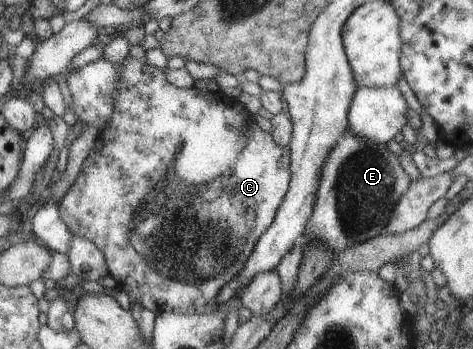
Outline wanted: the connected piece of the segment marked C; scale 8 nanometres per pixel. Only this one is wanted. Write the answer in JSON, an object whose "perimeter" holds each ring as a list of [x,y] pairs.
{"perimeter":[[[140,44],[128,48],[121,66],[119,82],[113,92],[111,116],[95,138],[93,148],[83,160],[83,166],[75,182],[67,189],[65,196],[57,205],[57,212],[73,236],[91,241],[103,253],[108,274],[116,279],[118,291],[128,300],[139,303],[153,314],[159,314],[160,311],[184,315],[209,314],[218,304],[215,302],[218,290],[243,268],[255,242],[271,224],[287,192],[291,174],[289,149],[275,144],[271,134],[257,125],[255,116],[251,115],[236,98],[223,96],[221,92],[216,94],[211,91],[202,92],[193,85],[187,88],[177,88],[169,84],[163,74],[163,69],[149,66],[145,62],[145,51]]]}

